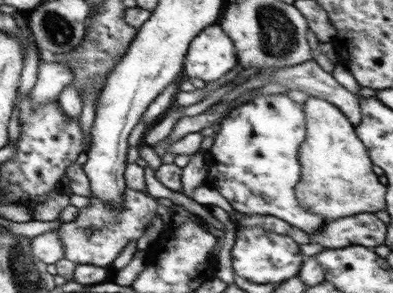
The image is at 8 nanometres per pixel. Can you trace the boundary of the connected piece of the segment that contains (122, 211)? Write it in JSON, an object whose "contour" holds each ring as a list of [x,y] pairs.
{"contour":[[[126,187],[123,203],[119,209],[103,203],[95,195],[89,196],[90,206],[79,209],[79,216],[73,222],[61,224],[59,237],[63,243],[64,258],[77,264],[92,264],[93,266],[111,267],[119,253],[131,242],[138,242],[145,234],[146,228],[159,215],[167,214],[168,210],[146,192],[135,191]]]}

